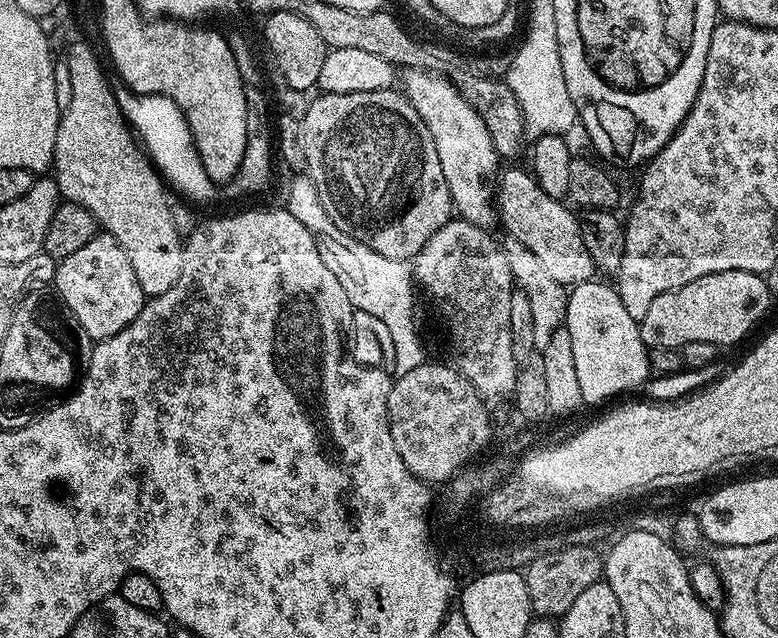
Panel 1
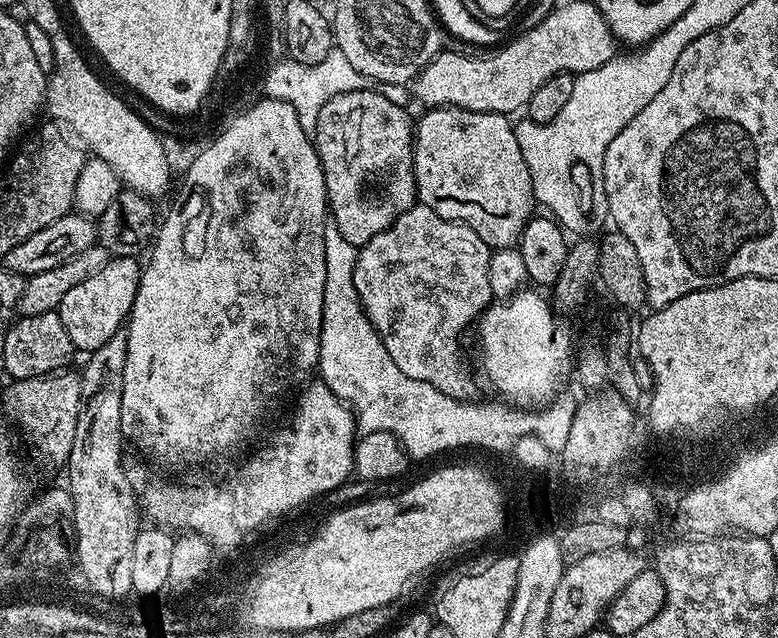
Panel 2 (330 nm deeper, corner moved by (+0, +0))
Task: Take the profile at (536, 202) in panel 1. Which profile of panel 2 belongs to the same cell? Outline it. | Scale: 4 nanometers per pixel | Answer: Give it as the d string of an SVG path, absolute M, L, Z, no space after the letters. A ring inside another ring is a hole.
M428 108L425 113L421 120L415 121L412 149L419 203L444 220L470 226L493 250L519 245L525 226L534 216L534 197L530 170L518 146L513 121L508 121L511 119L503 112L475 112L465 108Z

